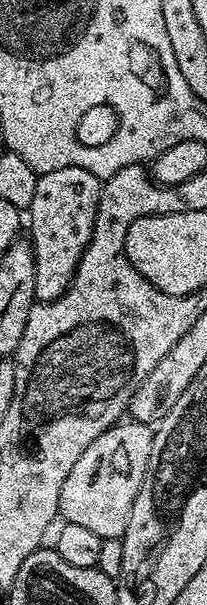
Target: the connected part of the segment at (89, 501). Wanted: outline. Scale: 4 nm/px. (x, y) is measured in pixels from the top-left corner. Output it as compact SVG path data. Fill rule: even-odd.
M132 419L122 420L112 425L103 435L79 455L75 467L67 475L67 483L63 483L63 491L59 495L59 513L65 521L80 523L82 527L95 531L103 539L106 537L124 537L127 531L127 519L131 515L131 507L135 503L135 495L139 495L139 487L147 472L147 463L151 455L151 443L153 442L153 429L141 421Z

